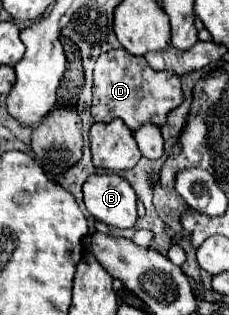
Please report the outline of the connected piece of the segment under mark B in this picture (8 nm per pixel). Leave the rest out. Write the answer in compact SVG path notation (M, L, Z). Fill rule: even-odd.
M94 174L84 182L84 204L88 212L116 228L134 228L136 214L136 192L118 174Z

